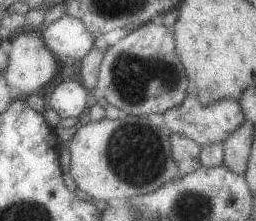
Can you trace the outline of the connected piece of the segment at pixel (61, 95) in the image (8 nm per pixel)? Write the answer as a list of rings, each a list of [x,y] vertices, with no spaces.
[[[83,81],[62,82],[51,94],[50,105],[63,118],[79,118],[89,106],[91,90]]]

